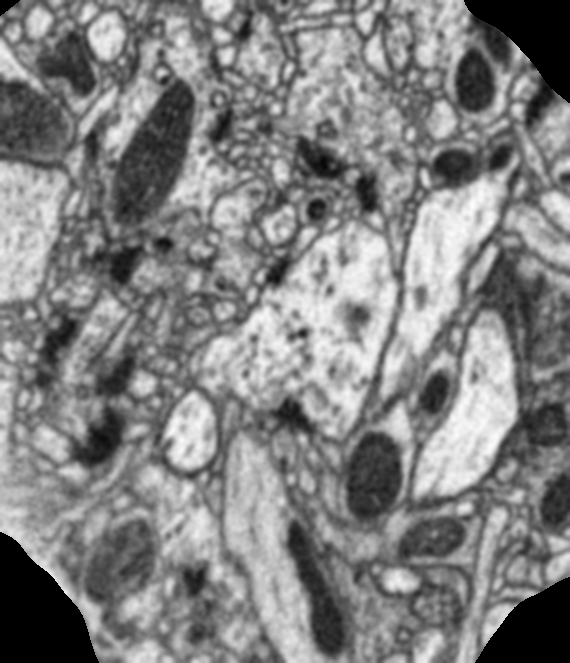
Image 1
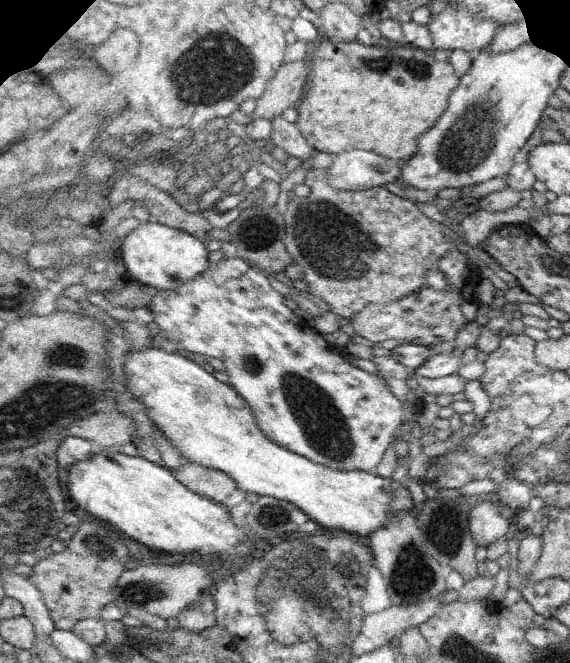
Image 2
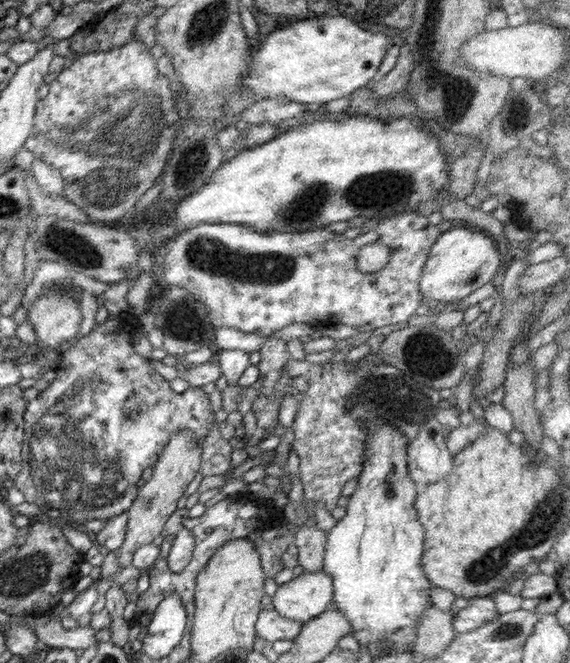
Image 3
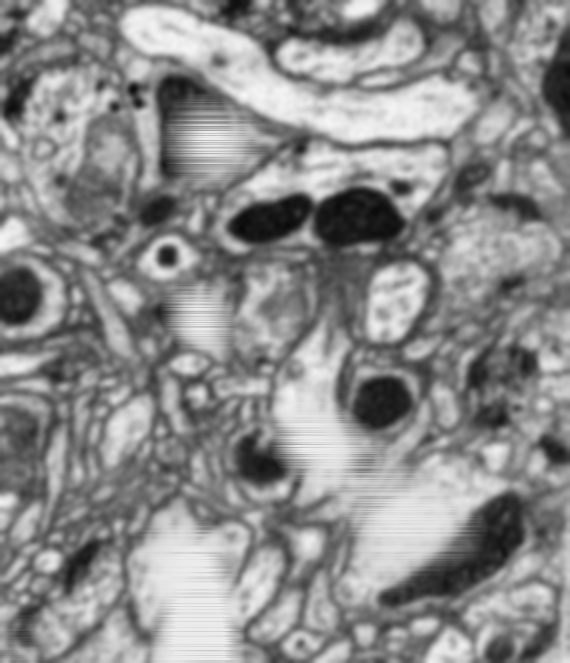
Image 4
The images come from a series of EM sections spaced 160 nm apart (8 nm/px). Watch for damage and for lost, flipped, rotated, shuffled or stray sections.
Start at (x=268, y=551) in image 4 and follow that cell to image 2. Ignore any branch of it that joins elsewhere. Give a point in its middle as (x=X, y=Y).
(x=560, y=167)

